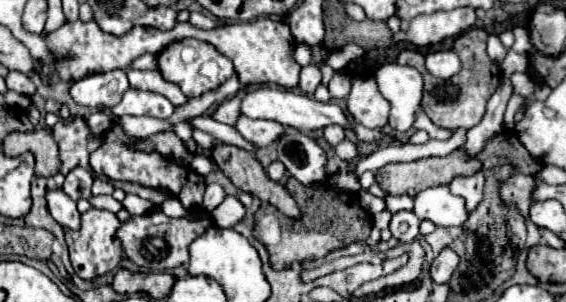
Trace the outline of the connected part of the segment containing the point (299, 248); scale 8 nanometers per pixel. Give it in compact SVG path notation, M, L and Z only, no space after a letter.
M293 176L287 180L285 188L295 198L295 202L301 210L311 208L311 216L305 210L301 212L301 218L297 218L297 220L277 216L279 218L279 228L281 228L281 240L279 240L279 244L267 246L269 260L271 260L271 266L275 270L283 270L283 268L291 266L293 262L323 258L331 250L345 248L351 242L365 242L369 238L371 216L361 208L359 200L357 200L357 194L347 194L347 192L341 192L333 186L321 186L317 190L311 190L311 188L303 186Z

